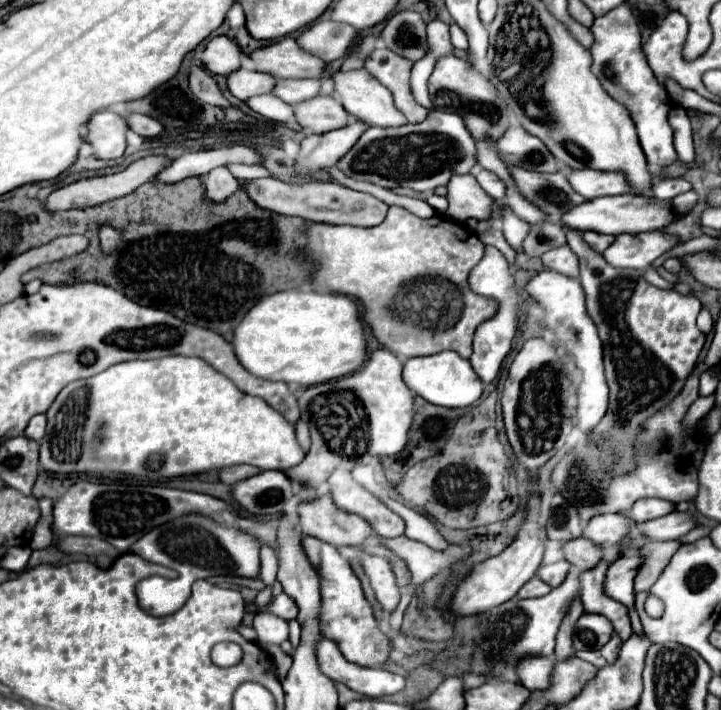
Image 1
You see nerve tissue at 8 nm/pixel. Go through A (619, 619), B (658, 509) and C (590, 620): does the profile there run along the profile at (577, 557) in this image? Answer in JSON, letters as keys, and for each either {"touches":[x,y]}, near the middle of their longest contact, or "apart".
{"A":{"touches":[593,567]},"B":"apart","C":"apart"}

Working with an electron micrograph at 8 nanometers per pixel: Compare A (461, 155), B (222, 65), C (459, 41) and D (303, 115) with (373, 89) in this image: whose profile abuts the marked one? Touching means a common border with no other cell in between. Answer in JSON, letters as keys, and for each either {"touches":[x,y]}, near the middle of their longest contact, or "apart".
{"A":{"touches":[388,126]},"B":"apart","C":"apart","D":{"touches":[345,109]}}

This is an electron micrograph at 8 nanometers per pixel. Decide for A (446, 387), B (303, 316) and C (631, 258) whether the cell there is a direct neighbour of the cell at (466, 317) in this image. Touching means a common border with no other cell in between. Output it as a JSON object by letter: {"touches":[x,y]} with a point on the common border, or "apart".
{"A":{"touches":[456,353]},"B":{"touches":[363,320]},"C":"apart"}

